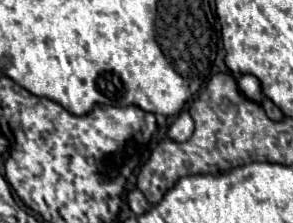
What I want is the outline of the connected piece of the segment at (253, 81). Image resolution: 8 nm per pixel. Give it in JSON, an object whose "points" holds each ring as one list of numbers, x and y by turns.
{"points":[[243,74,241,78,239,78,239,88,241,88,241,92,247,96,247,98,251,98,253,102,263,102,265,100,265,96,263,96,263,92,261,92,261,82,255,78,255,76,251,76,251,74]]}

